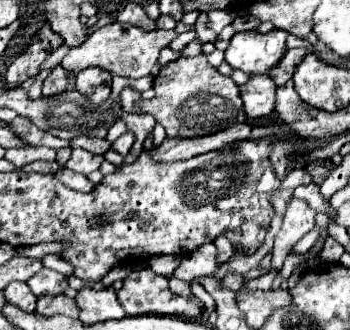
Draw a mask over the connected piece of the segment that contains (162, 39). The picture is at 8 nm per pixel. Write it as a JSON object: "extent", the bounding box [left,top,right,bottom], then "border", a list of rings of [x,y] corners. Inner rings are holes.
{"extent":[61,23,177,79],"border":[[[109,23],[101,29],[97,29],[95,33],[89,35],[89,39],[77,47],[77,49],[71,49],[61,65],[67,69],[67,71],[83,71],[87,67],[101,67],[113,75],[121,75],[121,77],[131,77],[131,79],[139,79],[139,77],[145,77],[151,73],[153,65],[157,63],[159,59],[159,53],[161,49],[165,49],[173,39],[177,37],[177,31],[165,31],[165,29],[155,29],[155,31],[143,31],[143,29],[137,29],[129,23]]]}

